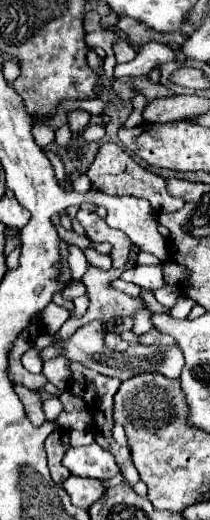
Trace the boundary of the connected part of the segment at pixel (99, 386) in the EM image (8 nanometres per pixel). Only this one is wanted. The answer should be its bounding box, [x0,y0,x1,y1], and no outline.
[70,362,138,484]

